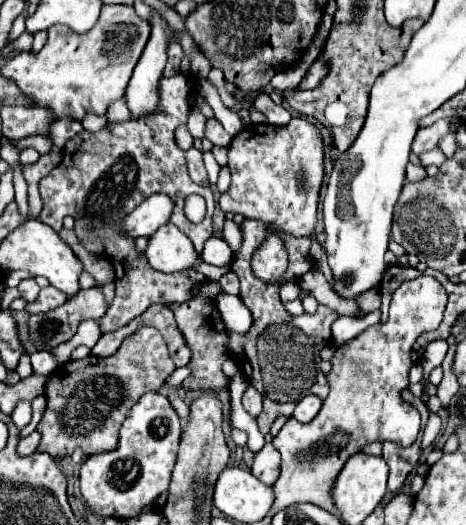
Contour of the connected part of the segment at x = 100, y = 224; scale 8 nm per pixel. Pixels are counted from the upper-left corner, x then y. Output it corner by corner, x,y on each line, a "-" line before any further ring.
176,74
172,78
162,78
160,82
160,106
156,110
156,114
146,116
146,118
138,118
138,120
128,120
122,124
108,124
104,130
100,132
80,132
78,136
74,136
66,146
64,146
64,156
62,156
62,164
58,164
46,178
42,178
40,182
40,196
44,202
44,208
40,212
40,220
48,224
53,230
59,232
63,228
63,220
66,216
72,216
76,220
76,234
80,236
84,248
88,252
94,254
102,254
106,258
112,260
112,264
116,264
116,298
112,302
112,306
108,308
105,316
100,322
94,320
82,320
76,334
68,340
62,342
54,354
60,358
62,364
66,364
70,360
70,352
80,346
94,346
96,338
92,338
92,332
96,330
96,324
100,328
102,334
113,332
122,328
124,324
128,324
132,318
140,316
150,304
170,304
170,302
186,302
190,298
194,298
194,292
198,294
198,290
204,286
206,277
195,270
186,270
183,272
174,272
174,274
166,274
154,270
148,260
146,254
140,252
136,248
136,240
134,238
126,238
122,234
122,224
124,218
150,194
154,192
164,192
170,194
170,198
174,200
186,200
186,196
190,194
200,194
206,198
208,204
208,212
206,218
200,224
194,224
194,228
198,228
198,234
212,234
212,212
214,212
214,196
212,190
206,186
200,186
196,182
192,182
188,168
186,168
186,152
180,150
176,146
174,140
174,130
180,124
186,124
188,112
190,112
190,104
188,98
190,94
194,94
194,86
190,86
190,82
194,82
194,78
190,74

